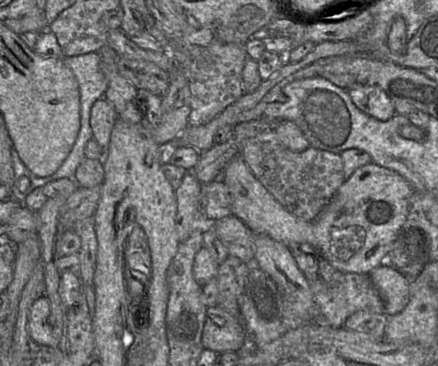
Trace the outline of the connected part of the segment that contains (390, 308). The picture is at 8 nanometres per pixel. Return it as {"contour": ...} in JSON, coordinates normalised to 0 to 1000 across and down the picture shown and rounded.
{"contour":[[[865,724],[842,749],[877,836],[879,852],[902,861],[918,850],[934,822],[934,768],[906,738]]]}

